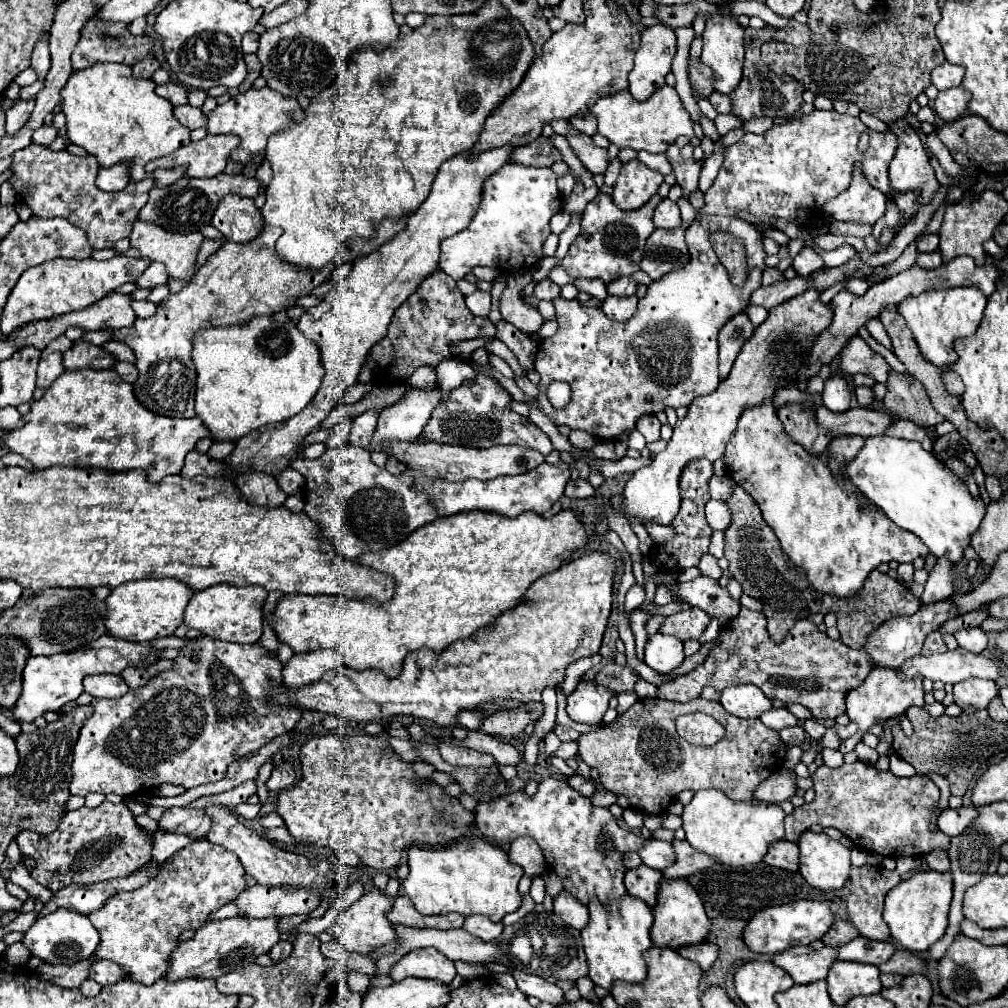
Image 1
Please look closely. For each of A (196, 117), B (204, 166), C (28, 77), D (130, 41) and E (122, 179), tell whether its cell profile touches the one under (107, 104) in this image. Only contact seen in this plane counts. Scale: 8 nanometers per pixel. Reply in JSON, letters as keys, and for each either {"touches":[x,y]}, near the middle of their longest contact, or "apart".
{"A":{"touches":[178,120]},"B":{"touches":[165,167]},"C":"apart","D":{"touches":[103,62]},"E":{"touches":[120,162]}}

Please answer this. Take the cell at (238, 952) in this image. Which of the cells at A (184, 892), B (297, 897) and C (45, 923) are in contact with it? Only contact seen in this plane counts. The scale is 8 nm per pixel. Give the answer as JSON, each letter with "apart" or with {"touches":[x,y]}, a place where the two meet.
{"A":{"touches":[168,958]},"B":{"touches":[258,917]},"C":"apart"}

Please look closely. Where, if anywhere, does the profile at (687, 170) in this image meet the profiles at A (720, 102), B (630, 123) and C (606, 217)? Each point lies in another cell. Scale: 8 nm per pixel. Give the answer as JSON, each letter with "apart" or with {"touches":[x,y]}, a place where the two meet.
{"A":"apart","B":{"touches":[668,146]},"C":"apart"}

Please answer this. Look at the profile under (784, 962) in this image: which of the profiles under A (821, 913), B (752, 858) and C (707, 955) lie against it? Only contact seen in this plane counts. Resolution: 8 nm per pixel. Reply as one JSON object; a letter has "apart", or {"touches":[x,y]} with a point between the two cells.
{"A":{"touches":[791,946]},"B":"apart","C":"apart"}

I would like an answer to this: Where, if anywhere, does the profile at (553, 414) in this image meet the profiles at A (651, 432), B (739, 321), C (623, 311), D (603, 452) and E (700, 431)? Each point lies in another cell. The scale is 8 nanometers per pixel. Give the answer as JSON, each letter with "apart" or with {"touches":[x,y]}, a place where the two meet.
{"A":{"touches":[641,417]},"B":{"touches":[718,343]},"C":{"touches":[618,320]},"D":{"touches":[606,439]},"E":{"touches":[703,395]}}

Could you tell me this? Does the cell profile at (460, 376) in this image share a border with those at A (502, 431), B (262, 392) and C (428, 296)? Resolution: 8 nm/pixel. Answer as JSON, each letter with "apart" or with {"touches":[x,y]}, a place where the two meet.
{"A":{"touches":[459,386]},"B":"apart","C":{"touches":[443,360]}}

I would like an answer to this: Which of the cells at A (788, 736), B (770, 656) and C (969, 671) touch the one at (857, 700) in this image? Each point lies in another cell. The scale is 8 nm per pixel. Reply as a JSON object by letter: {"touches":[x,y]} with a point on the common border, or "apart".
{"A":"apart","B":{"touches":[855,688]},"C":{"touches":[907,677]}}

